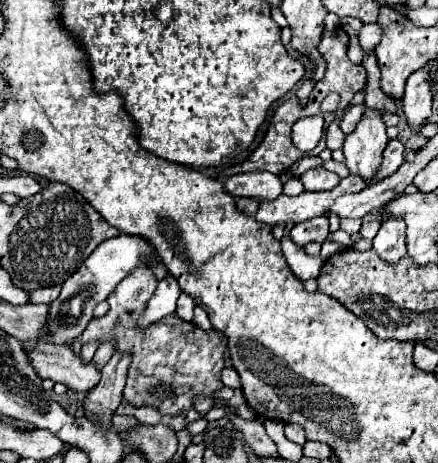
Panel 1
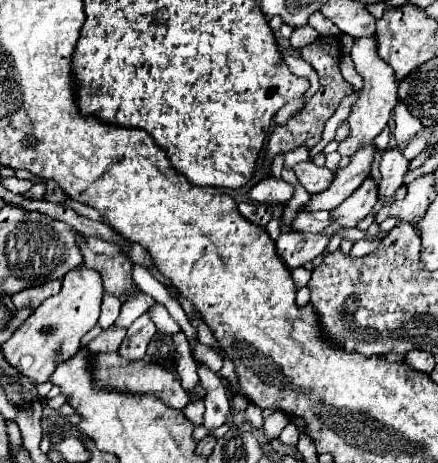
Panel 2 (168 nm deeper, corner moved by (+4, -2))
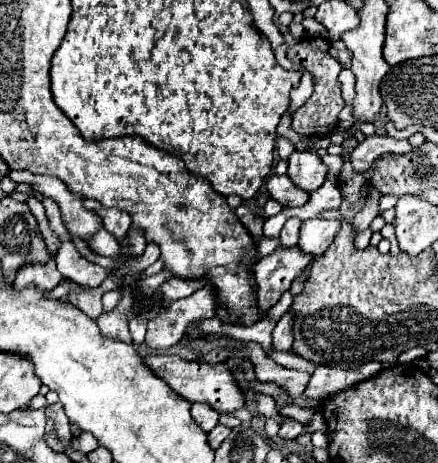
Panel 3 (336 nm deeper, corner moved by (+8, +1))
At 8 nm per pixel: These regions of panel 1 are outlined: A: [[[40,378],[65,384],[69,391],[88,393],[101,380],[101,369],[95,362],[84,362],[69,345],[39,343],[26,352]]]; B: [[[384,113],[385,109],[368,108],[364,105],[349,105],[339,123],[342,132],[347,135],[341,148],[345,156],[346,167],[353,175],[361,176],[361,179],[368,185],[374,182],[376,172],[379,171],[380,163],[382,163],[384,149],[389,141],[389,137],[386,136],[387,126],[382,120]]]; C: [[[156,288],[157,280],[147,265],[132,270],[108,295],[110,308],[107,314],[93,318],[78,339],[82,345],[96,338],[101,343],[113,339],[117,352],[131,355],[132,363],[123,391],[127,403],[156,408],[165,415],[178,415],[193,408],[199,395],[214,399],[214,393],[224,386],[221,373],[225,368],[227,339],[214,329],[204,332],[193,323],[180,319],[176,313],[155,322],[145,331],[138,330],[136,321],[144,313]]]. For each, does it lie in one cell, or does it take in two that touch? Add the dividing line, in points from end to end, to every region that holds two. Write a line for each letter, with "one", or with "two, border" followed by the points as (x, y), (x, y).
A: one
B: two, border (365, 107), (355, 128), (347, 135)
C: one

